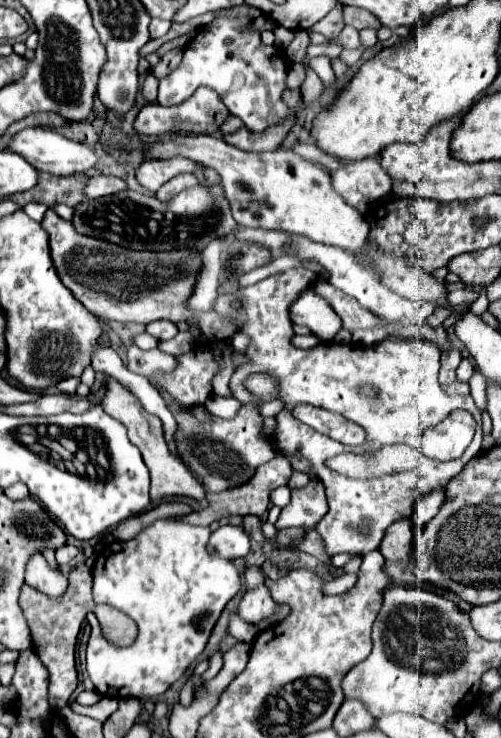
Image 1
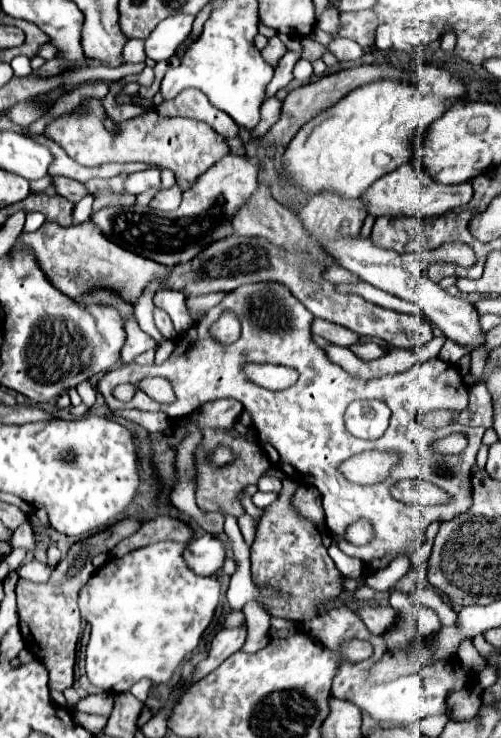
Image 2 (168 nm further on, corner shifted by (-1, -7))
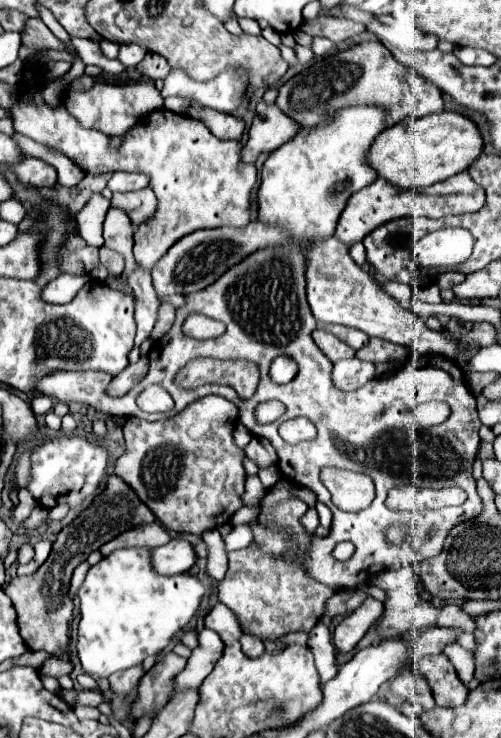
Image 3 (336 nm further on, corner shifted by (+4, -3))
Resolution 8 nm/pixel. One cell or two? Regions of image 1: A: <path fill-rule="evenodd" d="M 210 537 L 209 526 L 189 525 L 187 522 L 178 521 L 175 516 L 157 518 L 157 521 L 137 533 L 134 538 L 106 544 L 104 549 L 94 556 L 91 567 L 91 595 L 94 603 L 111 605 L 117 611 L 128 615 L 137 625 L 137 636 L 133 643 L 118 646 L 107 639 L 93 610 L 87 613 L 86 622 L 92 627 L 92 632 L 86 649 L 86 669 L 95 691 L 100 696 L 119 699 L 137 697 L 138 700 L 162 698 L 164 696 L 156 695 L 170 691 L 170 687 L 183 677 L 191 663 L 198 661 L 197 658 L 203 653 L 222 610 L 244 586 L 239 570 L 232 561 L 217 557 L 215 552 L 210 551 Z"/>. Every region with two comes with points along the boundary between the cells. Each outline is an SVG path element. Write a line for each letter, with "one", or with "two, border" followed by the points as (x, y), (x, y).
A: one

